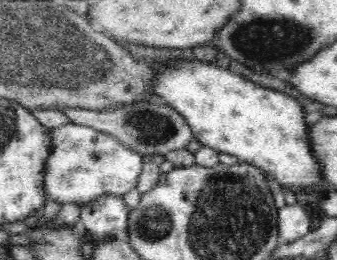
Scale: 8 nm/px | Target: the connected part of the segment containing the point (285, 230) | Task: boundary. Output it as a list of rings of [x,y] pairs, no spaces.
[[[301,203],[286,205],[278,211],[279,240],[291,243],[311,231],[311,217]]]

